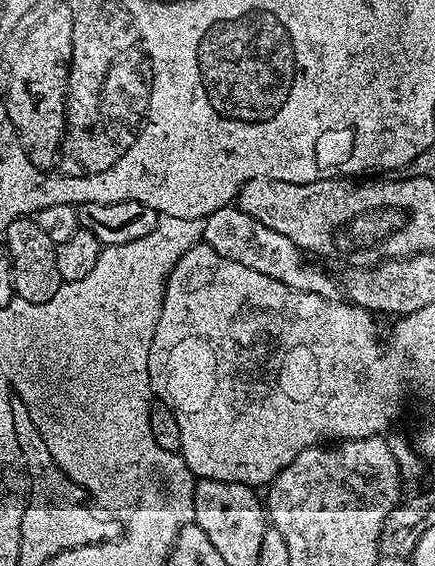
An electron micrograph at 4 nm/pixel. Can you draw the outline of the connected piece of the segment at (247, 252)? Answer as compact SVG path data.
M238 205L219 207L214 213L204 216L203 242L214 249L222 257L230 257L230 261L238 261L240 265L250 265L250 269L258 269L263 275L274 277L294 289L302 289L308 293L318 293L327 299L335 299L338 295L338 283L316 267L311 267L299 247L290 237L282 233L274 233L262 221L254 221L250 213L246 213Z

